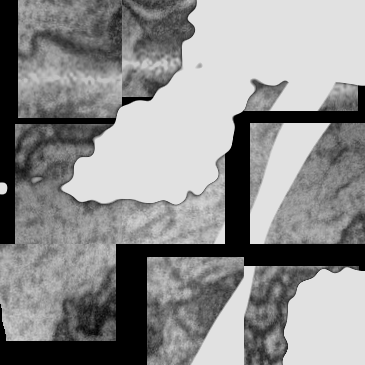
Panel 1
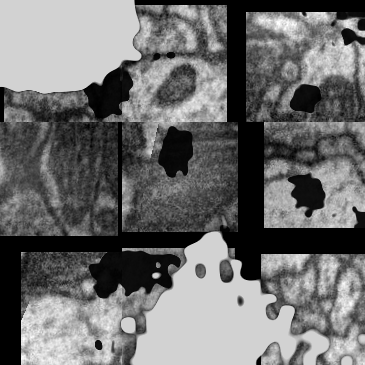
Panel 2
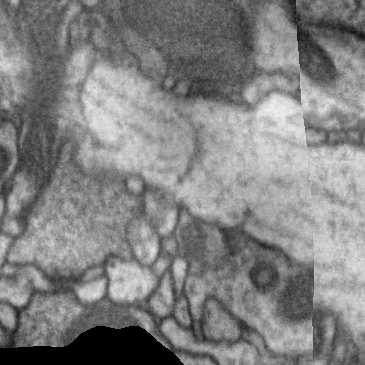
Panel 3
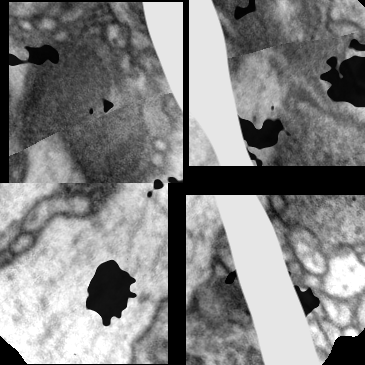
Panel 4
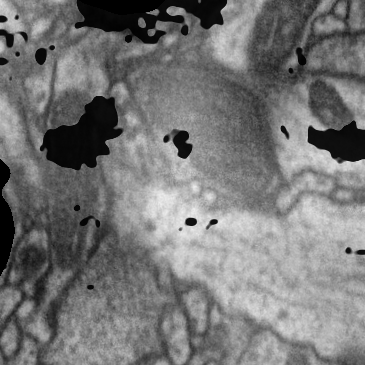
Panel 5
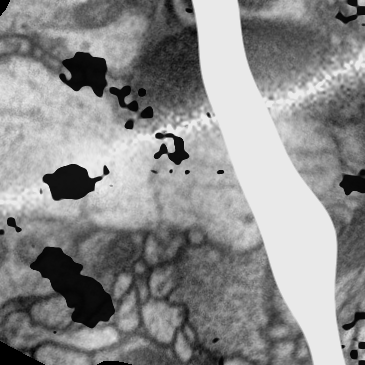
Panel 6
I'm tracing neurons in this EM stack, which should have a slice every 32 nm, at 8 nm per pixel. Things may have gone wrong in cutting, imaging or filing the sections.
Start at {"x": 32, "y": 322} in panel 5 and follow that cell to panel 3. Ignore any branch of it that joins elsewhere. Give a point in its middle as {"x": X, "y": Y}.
{"x": 15, "y": 226}

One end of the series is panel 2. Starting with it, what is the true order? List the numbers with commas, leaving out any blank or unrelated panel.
2, 5, 4, 3, 6, 1

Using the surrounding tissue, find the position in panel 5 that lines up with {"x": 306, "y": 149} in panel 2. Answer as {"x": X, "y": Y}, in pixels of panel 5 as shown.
{"x": 347, "y": 189}

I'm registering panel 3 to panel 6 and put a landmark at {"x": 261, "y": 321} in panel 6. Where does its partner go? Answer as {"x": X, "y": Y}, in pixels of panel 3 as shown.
{"x": 34, "y": 225}

